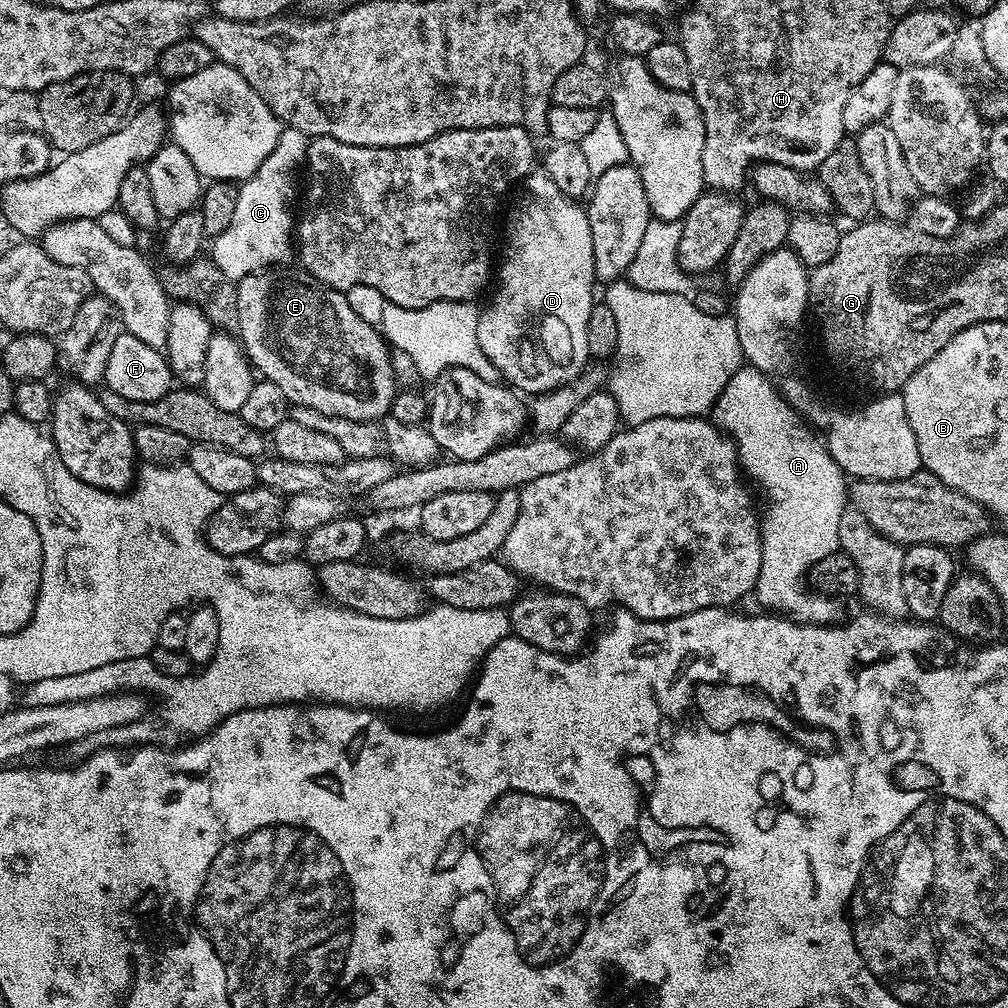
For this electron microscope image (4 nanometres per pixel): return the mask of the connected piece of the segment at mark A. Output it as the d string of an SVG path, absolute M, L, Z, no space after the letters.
M744 364L736 373L728 380L723 392L717 398L717 402L713 406L712 418L716 426L727 435L729 435L736 442L737 459L740 461L741 469L747 476L751 476L762 484L763 490L766 492L767 498L770 500L770 506L764 510L760 536L762 538L762 567L759 570L758 582L754 589L754 597L770 612L781 612L788 615L791 619L798 621L800 624L808 625L833 625L839 623L845 616L847 604L843 597L829 596L824 592L804 592L804 576L816 566L816 564L826 558L827 555L839 551L840 539L838 538L839 519L845 508L848 506L848 480L841 470L841 467L834 462L833 456L830 454L827 445L823 439L816 433L816 435L806 426L807 421L800 416L796 409L790 407L787 400L784 399L783 393L771 382L772 378L765 372L758 370L756 367Z

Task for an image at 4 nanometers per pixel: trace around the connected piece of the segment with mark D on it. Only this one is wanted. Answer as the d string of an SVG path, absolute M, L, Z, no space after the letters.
M534 170L523 181L524 197L508 232L504 261L500 264L500 285L485 308L479 309L478 346L490 358L497 373L517 393L552 392L580 375L590 363L586 346L586 322L594 303L592 284L597 283L594 270L594 238L590 238L590 222L583 203L559 189L551 175Z

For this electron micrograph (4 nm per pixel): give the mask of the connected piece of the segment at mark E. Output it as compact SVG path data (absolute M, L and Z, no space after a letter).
M273 266L271 268L259 268L250 274L243 276L236 286L238 294L238 318L236 319L235 331L238 333L238 339L244 346L244 352L248 356L248 362L253 369L263 379L274 382L286 394L289 405L292 406L310 406L310 410L322 410L322 414L330 414L338 418L350 418L351 420L370 420L379 421L387 417L392 411L392 403L396 400L398 383L395 378L394 366L392 365L392 351L387 340L384 338L383 331L377 325L370 322L362 322L354 310L350 310L350 302L346 302L344 293L336 288L327 288L324 284L312 277L306 271L297 270L291 272L288 266Z

